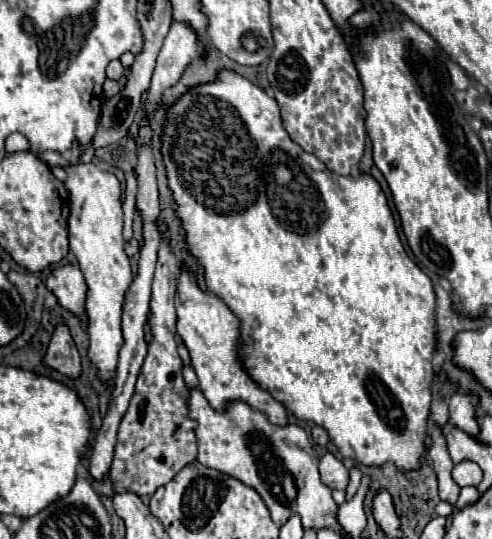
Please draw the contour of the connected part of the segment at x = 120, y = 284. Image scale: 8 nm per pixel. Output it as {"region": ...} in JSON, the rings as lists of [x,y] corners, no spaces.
{"region":[[[35,152],[37,158],[41,158],[45,164],[59,164],[65,172],[65,186],[69,190],[69,200],[71,200],[71,214],[69,214],[69,246],[71,252],[77,256],[77,262],[81,266],[81,272],[85,276],[85,282],[89,286],[89,294],[87,294],[87,316],[89,316],[89,358],[91,362],[97,366],[101,380],[111,380],[115,374],[115,366],[117,366],[117,354],[119,348],[123,346],[123,334],[121,334],[121,306],[123,306],[123,296],[127,292],[127,288],[131,286],[131,264],[129,258],[123,250],[123,208],[121,208],[121,184],[119,180],[109,174],[99,170],[93,162],[89,164],[69,164],[67,158],[59,152]]]}

